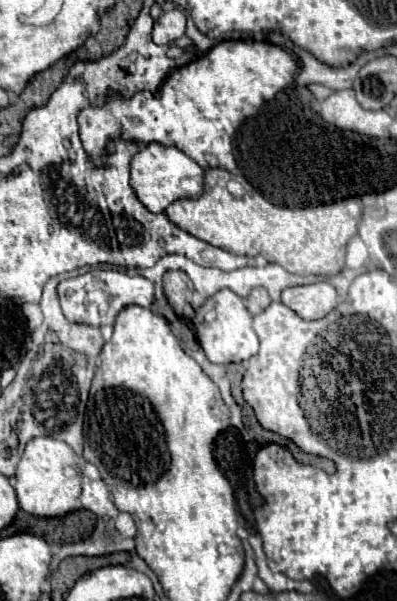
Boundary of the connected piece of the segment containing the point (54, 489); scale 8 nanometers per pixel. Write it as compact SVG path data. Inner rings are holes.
M50 436L34 438L26 444L22 460L16 470L16 494L24 512L34 516L62 516L74 510L80 496L80 466L74 450L66 442Z

